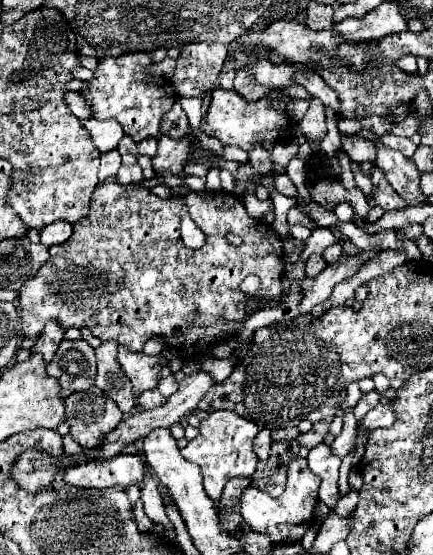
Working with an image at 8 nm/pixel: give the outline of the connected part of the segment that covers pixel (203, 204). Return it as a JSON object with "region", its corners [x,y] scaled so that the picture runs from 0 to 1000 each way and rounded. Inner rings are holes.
{"region":[[[261,321],[233,328],[210,353],[206,389],[169,407],[169,425],[150,440],[113,447],[113,472],[95,479],[90,494],[53,512],[44,523],[53,602],[62,609],[90,605],[109,577],[141,577],[150,591],[201,587],[229,613],[270,613],[307,634],[321,634],[330,620],[353,605],[386,609],[386,627],[418,634],[423,645],[469,641],[483,623],[529,598],[524,587],[561,580],[570,573],[566,544],[570,530],[552,523],[557,505],[575,494],[603,501],[603,526],[580,533],[594,544],[644,544],[654,533],[654,429],[626,411],[626,404],[580,393],[552,353],[529,346],[478,346],[473,353],[436,350],[404,357],[367,357],[321,332],[279,335]],[[432,368],[441,393],[473,418],[478,432],[460,450],[427,447],[413,422],[413,378]],[[524,422],[552,422],[561,440],[538,447],[524,440]]]}

